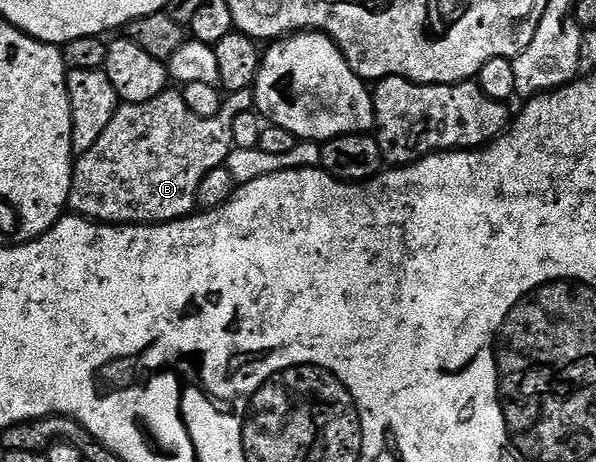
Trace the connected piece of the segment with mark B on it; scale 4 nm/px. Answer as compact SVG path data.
M166 88L159 96L146 102L118 105L111 124L107 124L107 128L103 128L103 136L95 140L95 148L76 159L68 209L92 222L119 226L144 226L188 218L198 209L199 188L207 174L226 165L228 154L234 150L235 120L243 112L253 109L252 89L229 94L222 101L220 112L213 118L195 116L195 112L187 108L181 93L176 89L173 91L173 88Z

